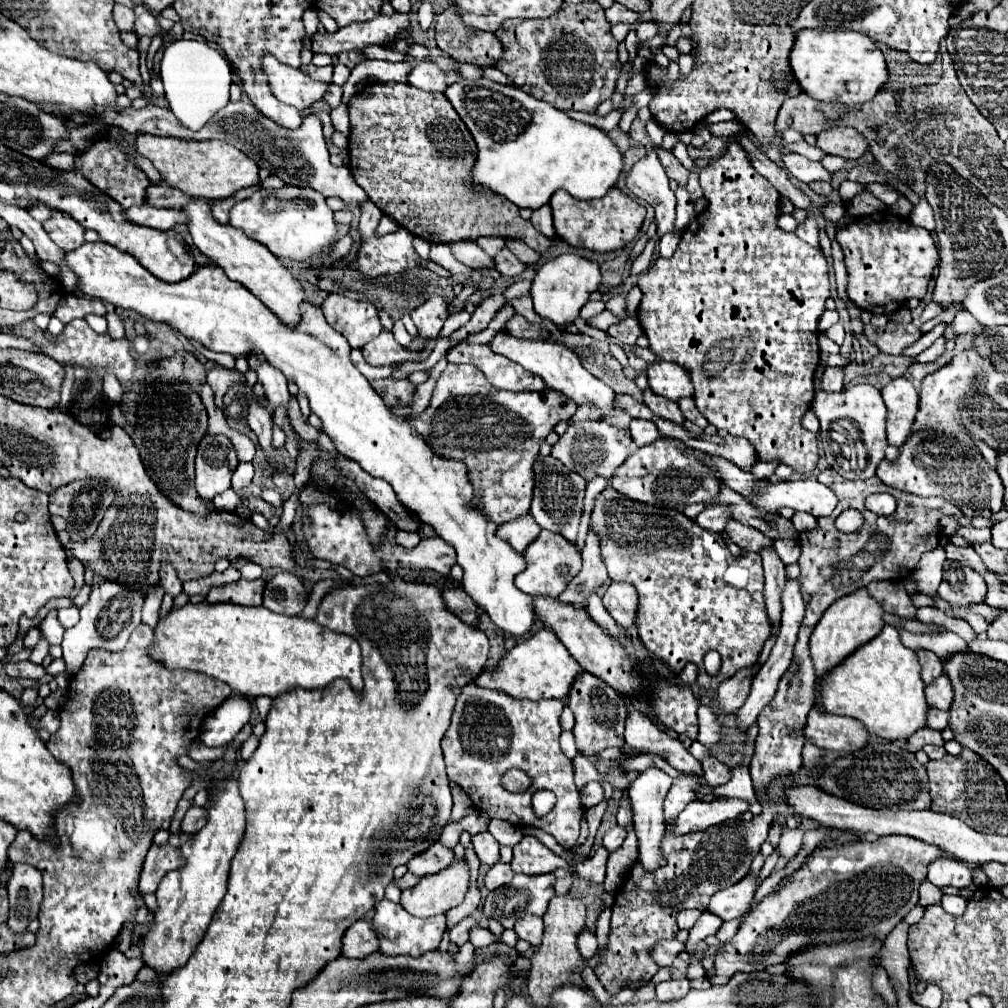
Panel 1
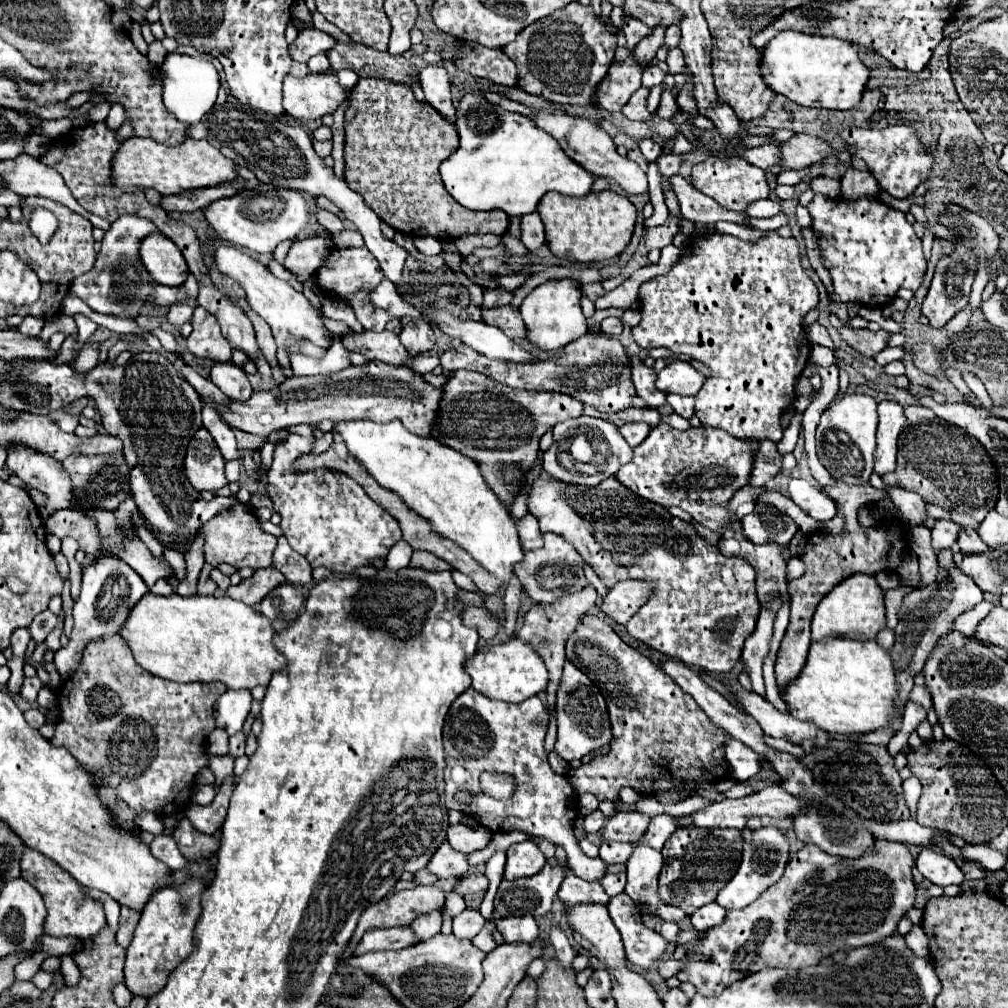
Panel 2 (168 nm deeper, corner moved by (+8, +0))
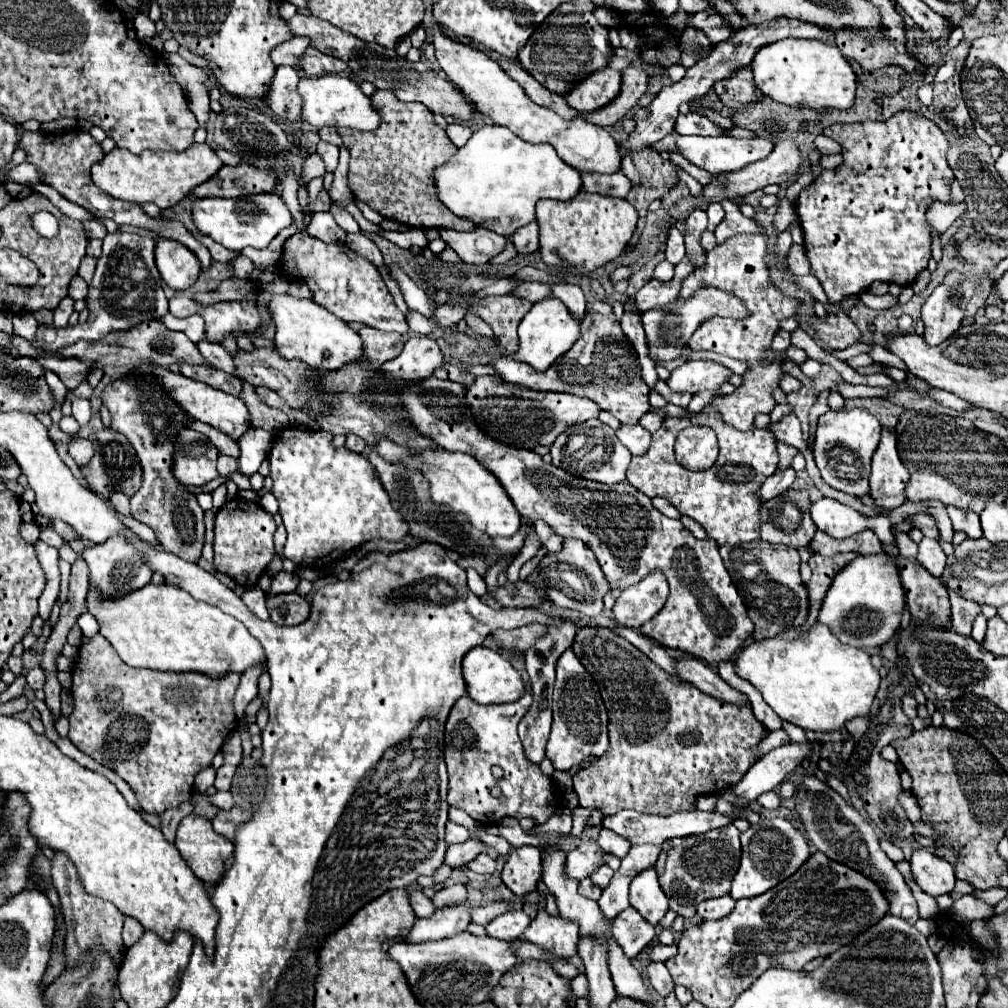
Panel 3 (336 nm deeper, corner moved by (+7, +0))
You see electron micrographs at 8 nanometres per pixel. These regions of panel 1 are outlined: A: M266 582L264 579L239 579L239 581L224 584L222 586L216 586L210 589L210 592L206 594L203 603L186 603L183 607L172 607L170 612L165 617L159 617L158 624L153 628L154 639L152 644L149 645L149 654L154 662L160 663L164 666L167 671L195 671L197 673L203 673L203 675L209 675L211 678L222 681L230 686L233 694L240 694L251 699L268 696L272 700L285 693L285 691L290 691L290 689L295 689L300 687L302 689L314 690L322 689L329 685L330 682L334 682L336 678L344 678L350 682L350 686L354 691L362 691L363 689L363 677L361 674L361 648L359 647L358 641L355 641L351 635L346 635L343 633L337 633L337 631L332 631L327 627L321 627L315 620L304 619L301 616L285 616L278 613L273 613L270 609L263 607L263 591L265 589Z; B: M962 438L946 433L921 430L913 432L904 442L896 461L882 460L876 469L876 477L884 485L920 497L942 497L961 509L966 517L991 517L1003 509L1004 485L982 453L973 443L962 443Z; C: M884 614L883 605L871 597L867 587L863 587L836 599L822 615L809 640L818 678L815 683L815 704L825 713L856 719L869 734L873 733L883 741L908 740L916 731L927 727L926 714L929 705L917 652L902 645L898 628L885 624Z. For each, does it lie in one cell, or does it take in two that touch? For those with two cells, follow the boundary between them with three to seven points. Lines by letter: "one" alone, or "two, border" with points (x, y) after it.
A: two, border (205, 601), (212, 603), (233, 602), (235, 604), (262, 605)
B: one
C: two, border (884, 623), (881, 630), (875, 636), (858, 646), (818, 679)

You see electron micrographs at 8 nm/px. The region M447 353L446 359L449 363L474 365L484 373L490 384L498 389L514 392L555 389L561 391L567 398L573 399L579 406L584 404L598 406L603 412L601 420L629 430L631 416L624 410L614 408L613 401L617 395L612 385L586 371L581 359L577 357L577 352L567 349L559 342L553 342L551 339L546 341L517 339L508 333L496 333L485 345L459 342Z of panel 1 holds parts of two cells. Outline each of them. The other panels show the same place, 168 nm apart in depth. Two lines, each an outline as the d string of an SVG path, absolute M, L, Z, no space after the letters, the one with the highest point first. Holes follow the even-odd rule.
M496 333L486 345L493 353L502 355L503 358L510 359L526 371L530 371L531 374L540 376L546 383L547 388L561 391L563 395L573 399L579 406L584 404L598 406L599 410L603 412L601 420L606 420L616 427L629 430L631 416L628 416L624 410L614 408L613 401L617 395L612 385L606 384L604 380L594 377L592 373L586 371L581 359L577 357L576 351L571 351L571 349L562 346L561 343L553 342L551 339L546 341L517 339L517 337L508 335L508 333Z
M459 342L446 355L447 361L453 364L470 364L484 373L490 384L498 389L514 392L544 391L546 383L540 376L531 374L522 366L503 358L487 348L487 345Z

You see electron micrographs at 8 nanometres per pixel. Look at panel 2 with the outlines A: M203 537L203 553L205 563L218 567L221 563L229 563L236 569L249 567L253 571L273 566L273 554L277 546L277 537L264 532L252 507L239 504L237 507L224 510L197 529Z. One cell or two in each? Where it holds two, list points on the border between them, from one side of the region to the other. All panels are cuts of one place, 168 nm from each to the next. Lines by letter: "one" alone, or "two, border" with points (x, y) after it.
A: one

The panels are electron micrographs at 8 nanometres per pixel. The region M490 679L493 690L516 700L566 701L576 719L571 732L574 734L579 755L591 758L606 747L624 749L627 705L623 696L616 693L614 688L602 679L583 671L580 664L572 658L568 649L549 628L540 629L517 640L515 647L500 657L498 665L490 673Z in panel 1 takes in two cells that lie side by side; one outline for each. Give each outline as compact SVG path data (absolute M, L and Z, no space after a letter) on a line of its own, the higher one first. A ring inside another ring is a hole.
M543 628L517 640L515 647L500 657L498 665L490 673L490 679L492 679L493 690L516 700L560 699L566 701L574 679L582 672L580 664L572 658L568 649L557 639L556 634L549 628Z
M583 671L576 676L570 693L568 693L566 705L574 713L576 724L572 729L576 748L579 755L588 758L596 756L606 747L625 747L625 721L627 719L627 705L623 696L616 693L613 687L606 684L595 675Z

